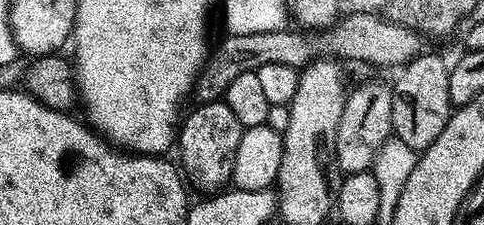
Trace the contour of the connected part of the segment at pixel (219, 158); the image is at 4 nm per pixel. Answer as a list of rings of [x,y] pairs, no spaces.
[[[224,101],[216,103],[198,103],[190,116],[183,118],[176,135],[176,151],[182,158],[181,166],[186,166],[185,174],[203,183],[210,189],[222,189],[232,180],[232,165],[236,165],[236,148],[244,128],[236,121],[236,113],[228,109]]]

